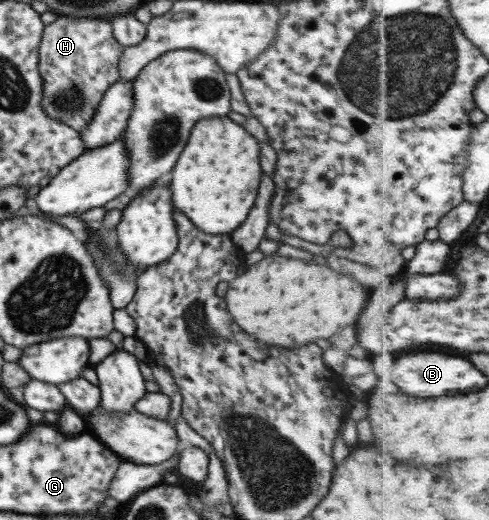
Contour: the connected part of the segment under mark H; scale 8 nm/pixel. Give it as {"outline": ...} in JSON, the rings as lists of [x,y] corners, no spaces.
{"outline":[[[58,16],[43,26],[37,70],[42,80],[42,110],[46,116],[82,132],[94,117],[104,92],[119,79],[117,65],[123,50],[113,36],[111,23],[101,18]]]}

